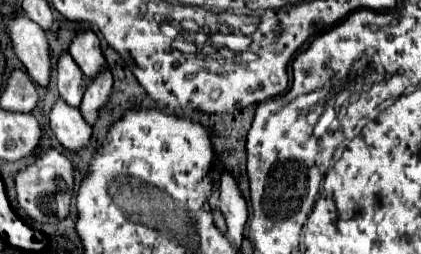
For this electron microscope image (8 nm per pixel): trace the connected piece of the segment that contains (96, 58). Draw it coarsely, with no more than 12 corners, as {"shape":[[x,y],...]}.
{"shape":[[78,31],[68,51],[88,79],[106,67],[94,31]]}

